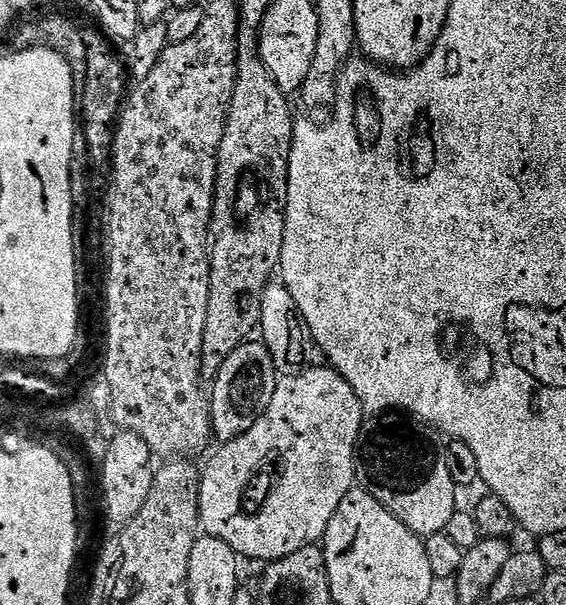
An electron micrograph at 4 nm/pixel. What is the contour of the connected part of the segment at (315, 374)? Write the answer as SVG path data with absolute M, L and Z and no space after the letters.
M331 366L310 368L306 372L299 372L297 376L285 376L277 379L274 398L264 413L267 414L268 424L272 424L272 428L276 428L276 424L292 424L292 428L296 428L296 436L284 436L284 440L280 440L280 444L284 444L284 448L288 448L288 468L284 468L284 480L280 480L280 488L276 488L276 496L272 496L272 500L268 500L268 508L264 508L264 516L256 516L256 520L236 520L236 528L224 528L224 541L235 550L237 557L245 558L244 556L249 556L252 560L271 562L286 558L303 548L319 545L323 541L326 530L330 526L330 518L334 518L334 514L338 510L342 498L346 498L346 494L351 492L357 483L356 443L360 437L360 429L364 427L366 413L360 404L358 394L354 394L350 382L346 382L346 378L342 378L336 373L335 368Z

